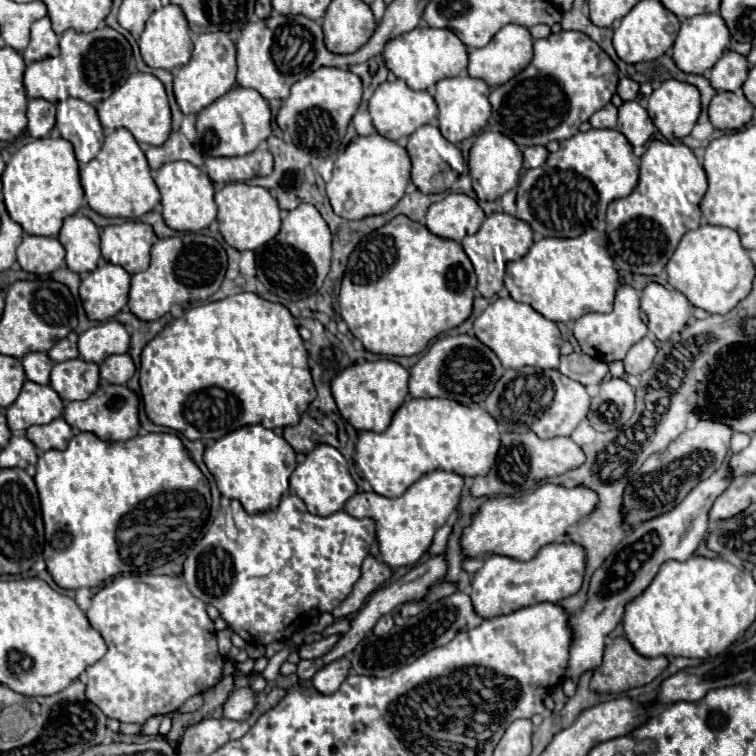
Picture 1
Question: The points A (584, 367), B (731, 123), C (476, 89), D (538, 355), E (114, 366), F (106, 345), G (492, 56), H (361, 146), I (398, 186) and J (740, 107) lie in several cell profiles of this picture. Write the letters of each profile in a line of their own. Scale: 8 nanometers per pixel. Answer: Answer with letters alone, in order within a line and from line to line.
A
B J
C
D
E
F
G
H I

